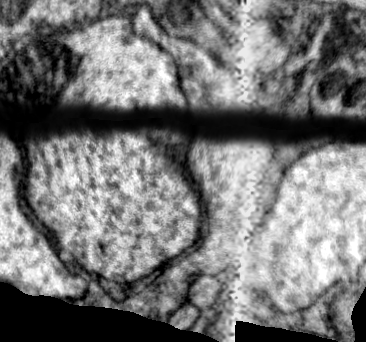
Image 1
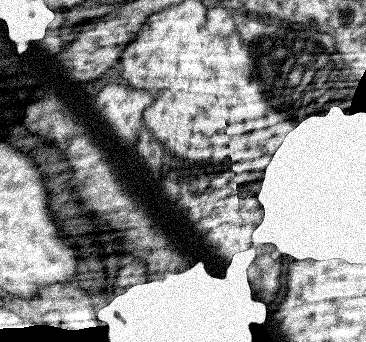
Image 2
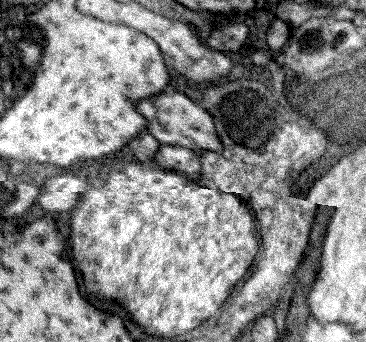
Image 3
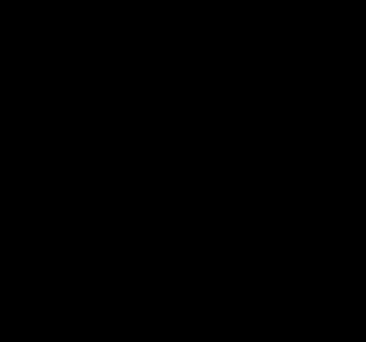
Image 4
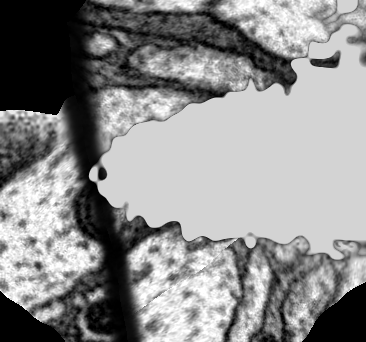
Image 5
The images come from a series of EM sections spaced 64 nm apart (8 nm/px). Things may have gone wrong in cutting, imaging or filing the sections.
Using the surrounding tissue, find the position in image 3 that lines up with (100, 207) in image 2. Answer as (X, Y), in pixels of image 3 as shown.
(296, 247)

